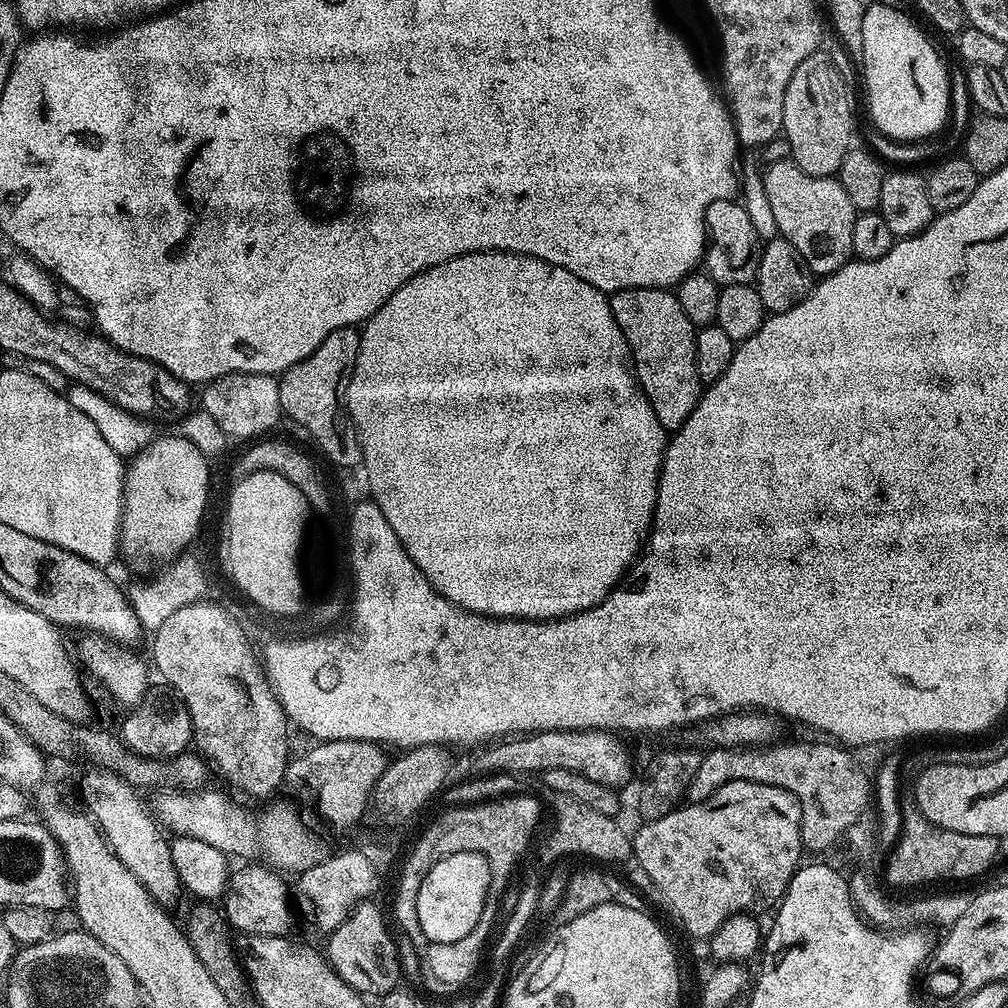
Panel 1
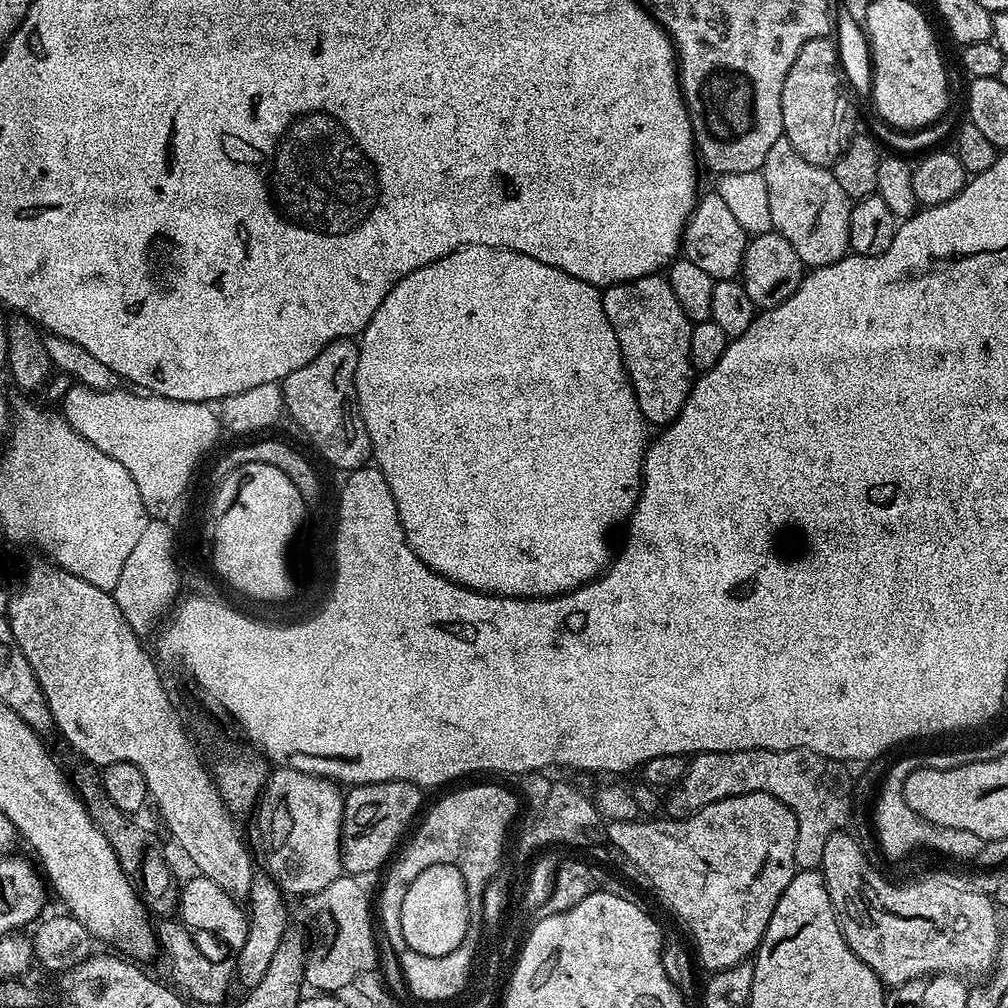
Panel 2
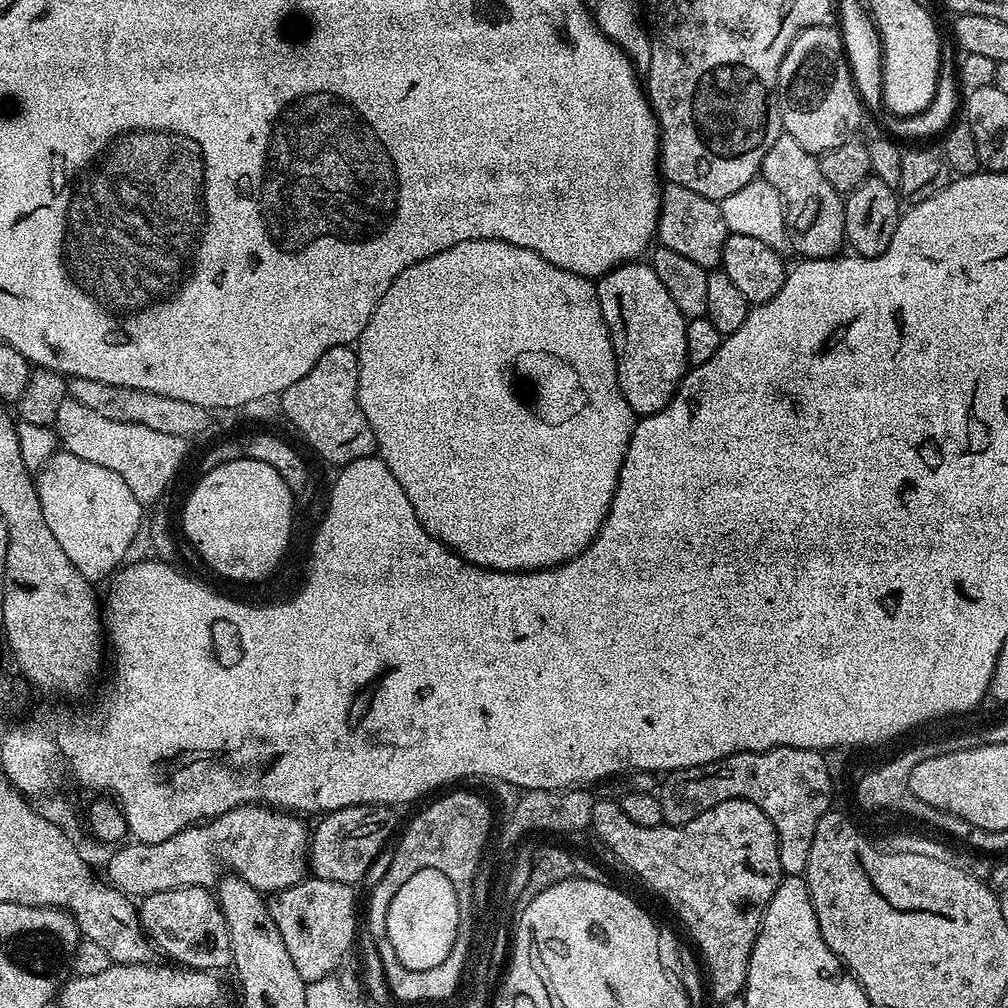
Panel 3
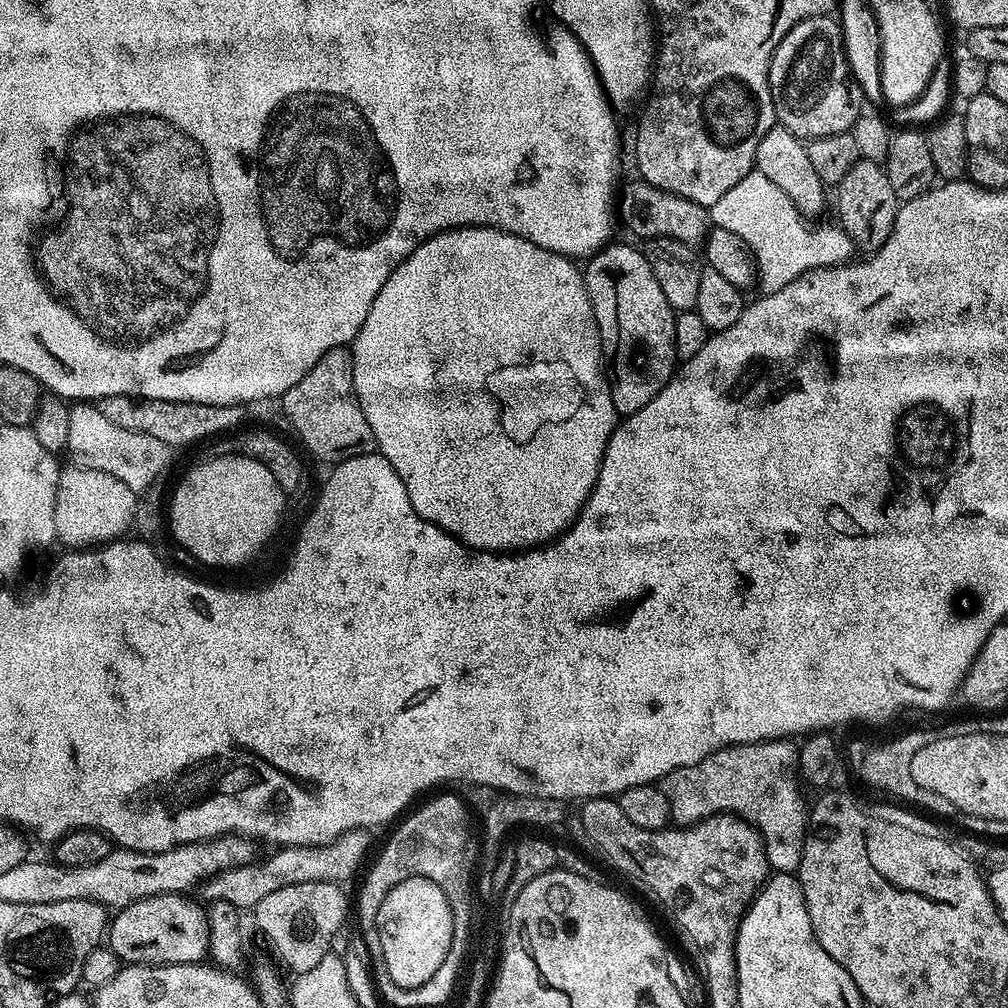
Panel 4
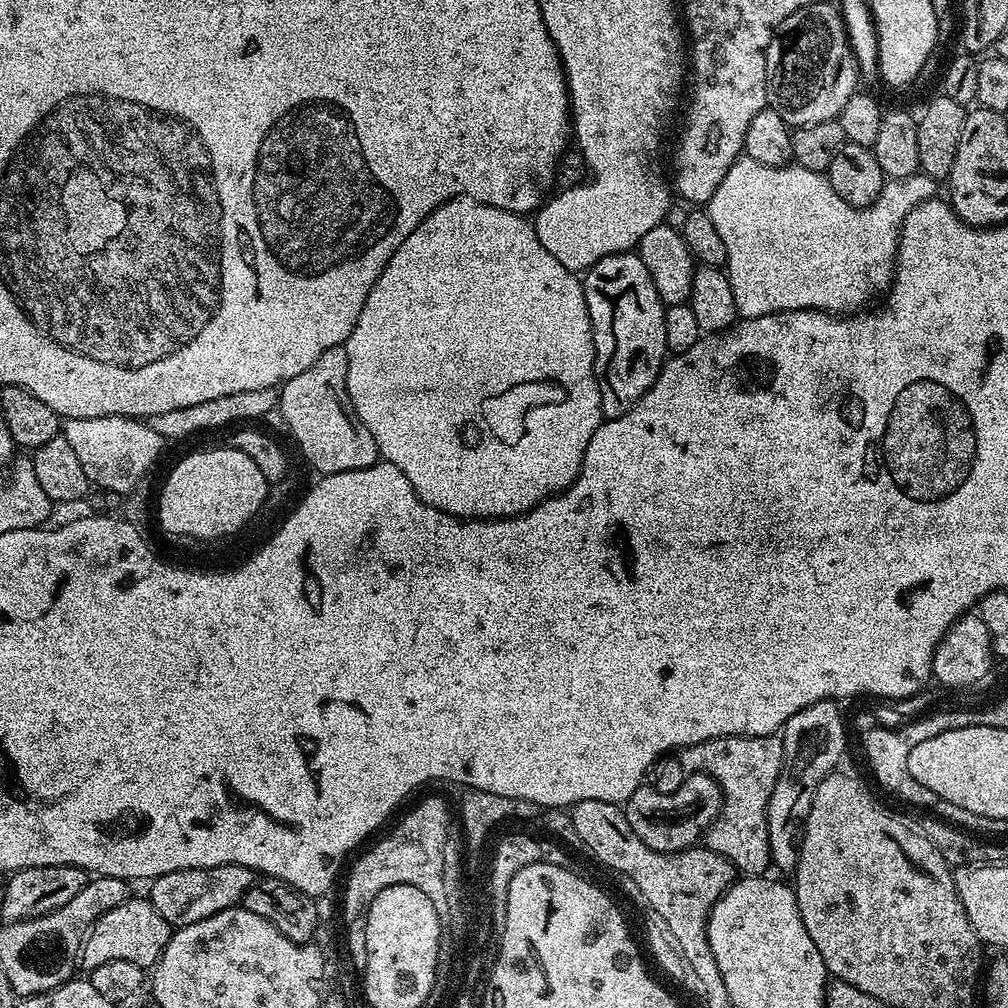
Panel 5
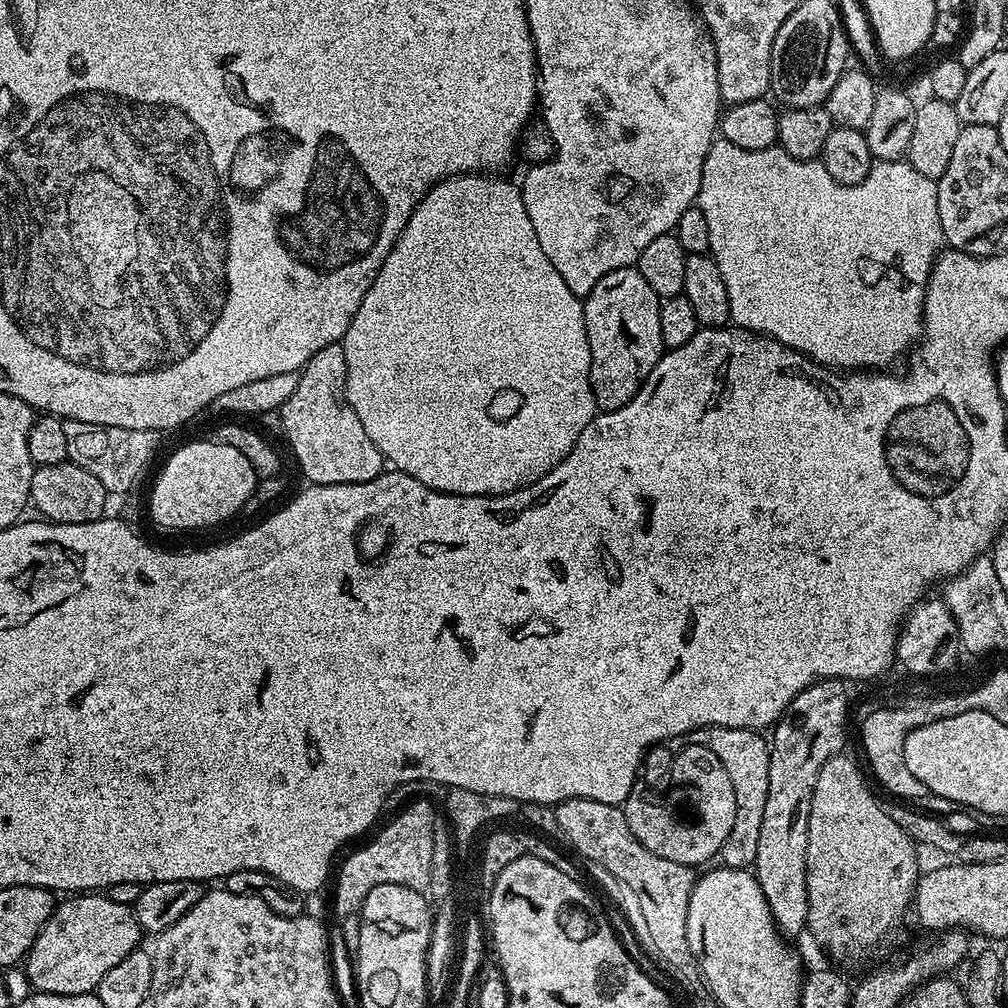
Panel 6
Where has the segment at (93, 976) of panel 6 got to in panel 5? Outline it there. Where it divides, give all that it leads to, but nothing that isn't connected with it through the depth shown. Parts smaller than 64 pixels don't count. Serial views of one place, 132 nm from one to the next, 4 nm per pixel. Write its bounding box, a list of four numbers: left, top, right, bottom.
[78,898,173,970]

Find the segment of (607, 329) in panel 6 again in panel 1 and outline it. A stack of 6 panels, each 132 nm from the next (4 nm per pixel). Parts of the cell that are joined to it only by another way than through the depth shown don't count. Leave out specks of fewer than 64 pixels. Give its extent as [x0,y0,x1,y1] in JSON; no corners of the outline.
[608,288,702,434]

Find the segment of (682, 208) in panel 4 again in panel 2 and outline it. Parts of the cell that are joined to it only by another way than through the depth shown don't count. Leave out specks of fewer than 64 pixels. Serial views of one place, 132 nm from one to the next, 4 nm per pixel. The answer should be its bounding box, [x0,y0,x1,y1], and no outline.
[681,192,748,280]

